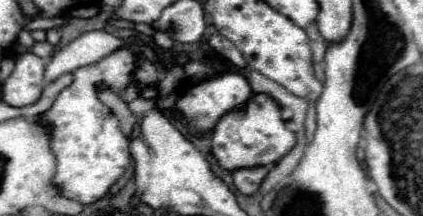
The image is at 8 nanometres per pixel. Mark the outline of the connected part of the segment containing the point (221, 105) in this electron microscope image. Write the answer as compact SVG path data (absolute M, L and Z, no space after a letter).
M225 72L217 78L209 78L209 80L203 80L201 84L197 86L191 86L183 98L177 102L177 108L185 114L185 118L189 120L189 124L195 128L195 134L201 136L205 134L207 130L211 130L215 126L215 122L225 114L229 112L229 108L237 108L241 106L245 100L249 100L251 96L251 88L249 88L249 82L241 76L241 74L235 74L235 72Z

